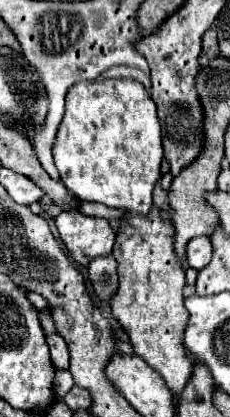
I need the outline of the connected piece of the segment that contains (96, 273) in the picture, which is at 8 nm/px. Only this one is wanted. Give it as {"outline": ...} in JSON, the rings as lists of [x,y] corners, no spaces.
{"outline":[[[112,254],[94,258],[88,266],[88,276],[94,286],[94,294],[102,302],[110,302],[114,298],[114,292],[118,290],[118,270],[116,260]]]}

